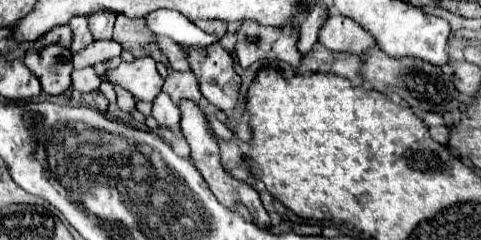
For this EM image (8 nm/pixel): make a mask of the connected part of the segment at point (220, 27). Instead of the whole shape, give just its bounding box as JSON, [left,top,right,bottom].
[194,20,226,38]

